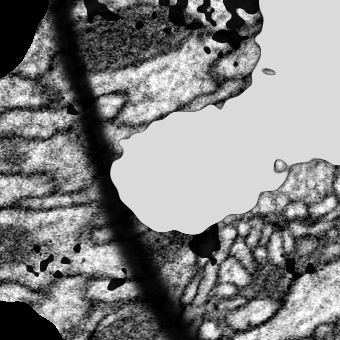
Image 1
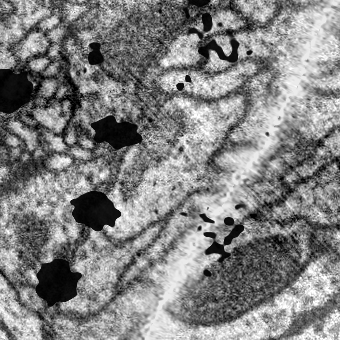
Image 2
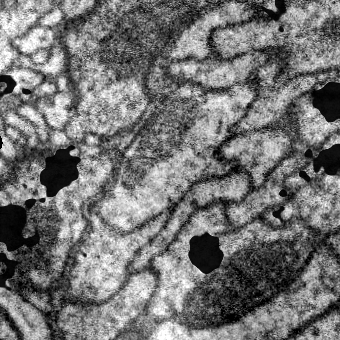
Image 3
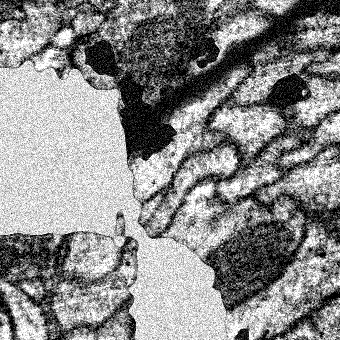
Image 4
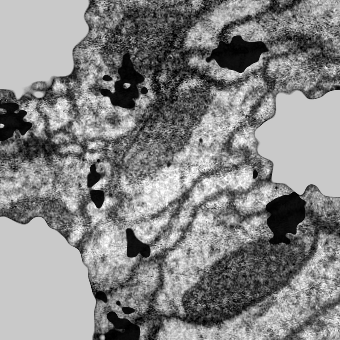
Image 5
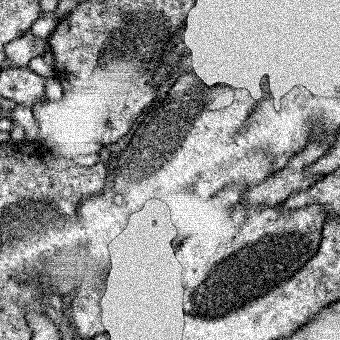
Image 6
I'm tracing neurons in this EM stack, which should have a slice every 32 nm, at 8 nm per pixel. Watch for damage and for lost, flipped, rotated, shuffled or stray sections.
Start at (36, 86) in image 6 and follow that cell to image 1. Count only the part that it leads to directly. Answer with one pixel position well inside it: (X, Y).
(257, 310)

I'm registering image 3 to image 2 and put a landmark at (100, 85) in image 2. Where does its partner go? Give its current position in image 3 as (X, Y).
(103, 79)

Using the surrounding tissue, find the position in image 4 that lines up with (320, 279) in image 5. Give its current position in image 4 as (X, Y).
(314, 269)

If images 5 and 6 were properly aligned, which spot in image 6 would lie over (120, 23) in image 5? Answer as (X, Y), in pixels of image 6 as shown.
(113, 26)

